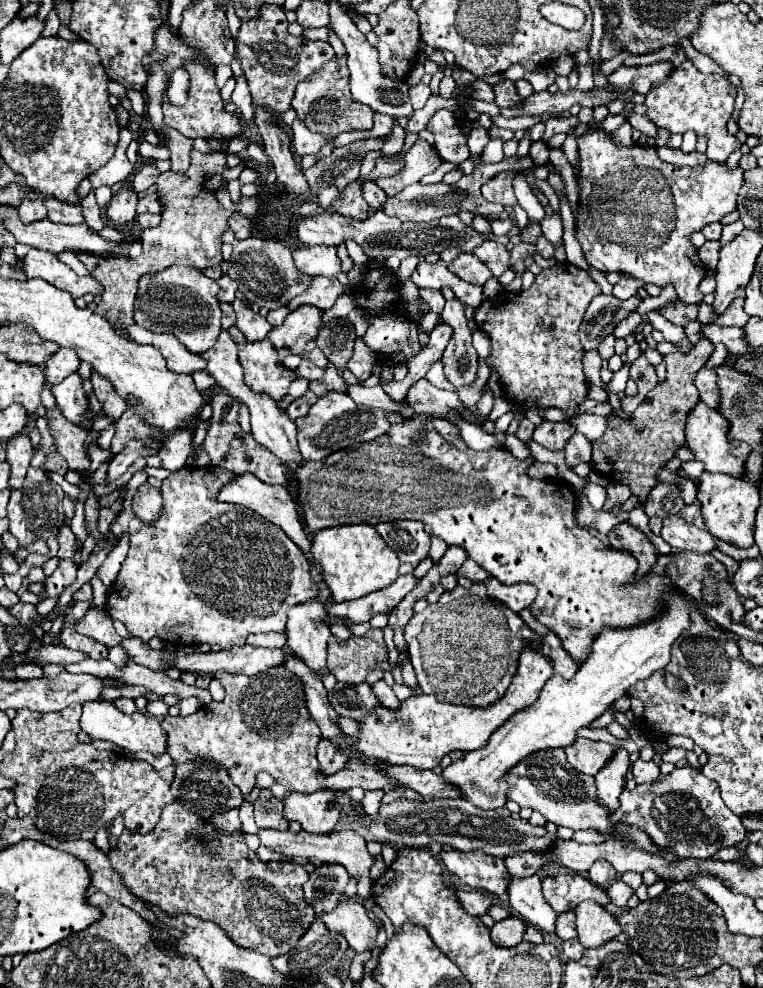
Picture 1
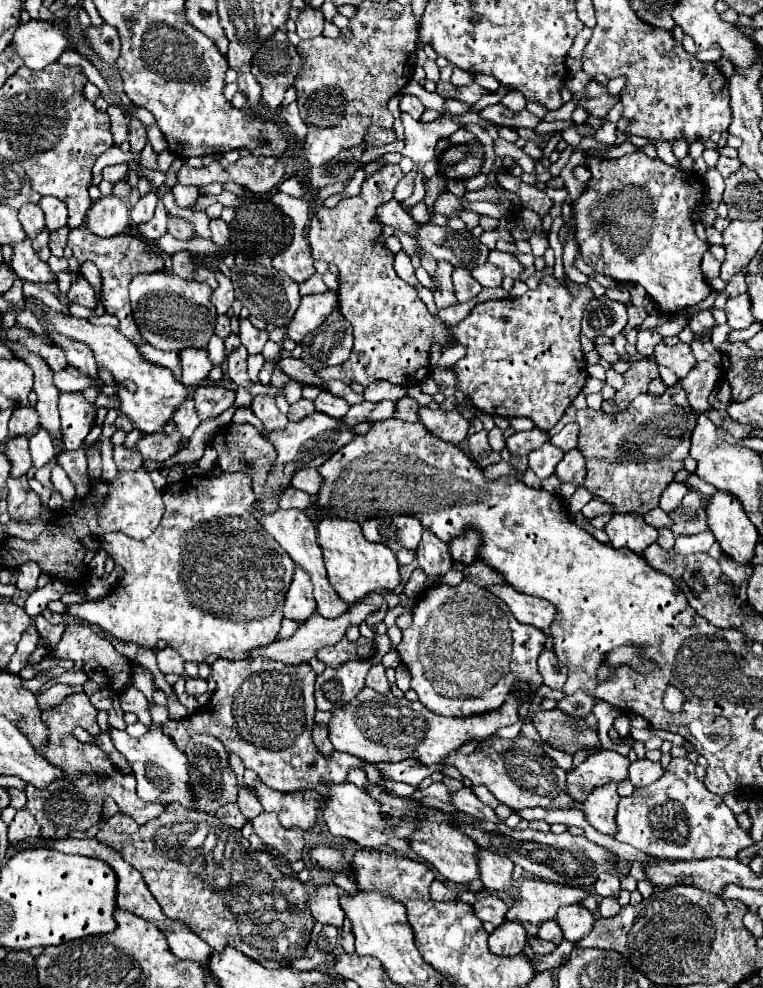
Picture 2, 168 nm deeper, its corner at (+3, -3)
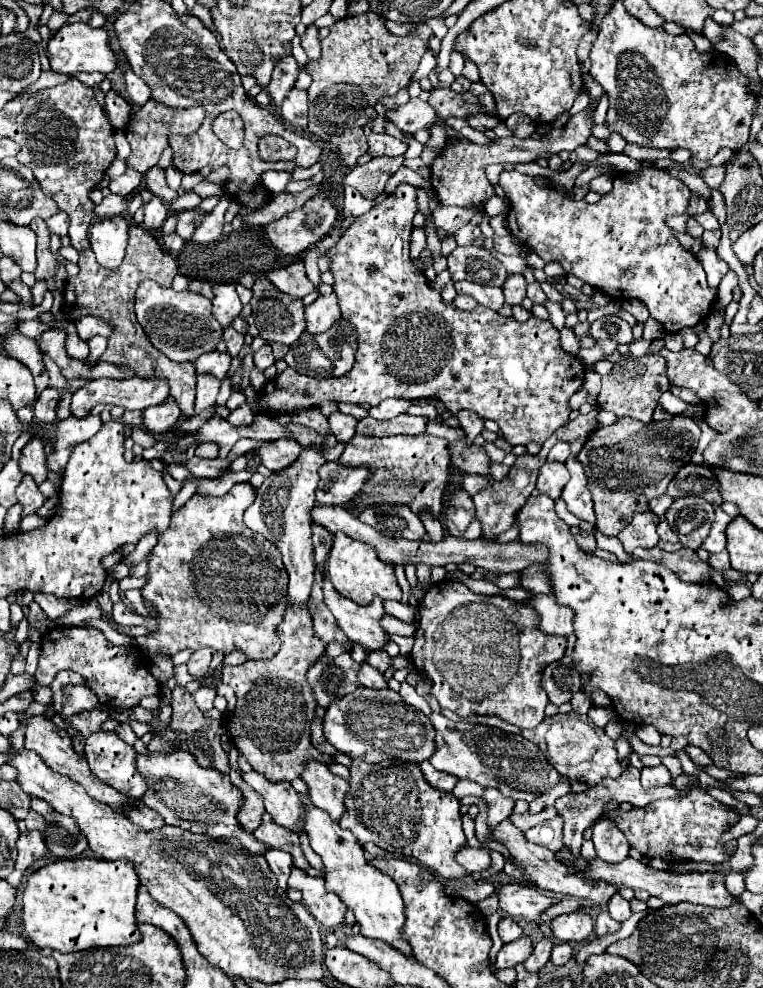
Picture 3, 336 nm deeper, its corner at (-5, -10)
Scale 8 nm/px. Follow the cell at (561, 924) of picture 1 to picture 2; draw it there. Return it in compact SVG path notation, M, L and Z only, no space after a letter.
M548 920L548 922L544 922L544 924L540 926L540 930L538 930L536 936L542 938L542 940L548 940L548 942L554 942L554 944L560 944L560 942L564 940L564 936L562 936L562 928L560 928L560 924L558 924L556 920Z

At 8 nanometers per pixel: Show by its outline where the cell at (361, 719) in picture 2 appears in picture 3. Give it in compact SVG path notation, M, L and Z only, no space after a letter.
M360 687L344 699L334 699L326 707L326 715L322 719L322 731L328 743L332 743L338 751L348 757L362 757L366 763L382 763L386 759L402 759L422 763L432 755L434 747L434 731L430 719L402 703L402 697L392 689L368 689Z

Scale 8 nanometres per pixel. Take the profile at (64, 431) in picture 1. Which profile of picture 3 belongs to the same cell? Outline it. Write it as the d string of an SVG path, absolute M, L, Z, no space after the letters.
M14 331L12 335L6 335L2 347L8 355L12 355L14 359L20 359L20 363L24 363L32 371L34 377L42 373L44 363L42 363L42 355L40 355L38 345L32 339L24 337L20 331Z

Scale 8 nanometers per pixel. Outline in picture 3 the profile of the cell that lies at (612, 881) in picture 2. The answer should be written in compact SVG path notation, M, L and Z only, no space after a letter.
M616 893L616 895L610 899L610 903L608 903L608 913L610 913L612 919L616 919L616 921L626 921L626 919L632 915L630 903Z

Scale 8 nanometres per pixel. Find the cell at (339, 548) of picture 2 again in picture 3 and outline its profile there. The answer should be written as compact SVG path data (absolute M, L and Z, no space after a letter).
M336 535L334 545L328 553L326 573L328 573L330 583L334 585L334 589L340 595L354 599L360 605L370 605L376 595L384 601L388 601L388 599L400 601L402 599L402 591L400 591L398 581L394 577L394 565L376 559L376 551L372 551L372 547L368 547L366 543L354 541L348 535Z

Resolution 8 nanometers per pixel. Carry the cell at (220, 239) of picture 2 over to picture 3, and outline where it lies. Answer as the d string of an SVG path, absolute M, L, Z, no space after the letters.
M222 197L218 201L218 205L208 215L204 215L202 223L192 233L192 241L196 241L196 243L212 243L212 241L216 241L222 235L224 215L226 215L228 207L230 207L230 199Z

